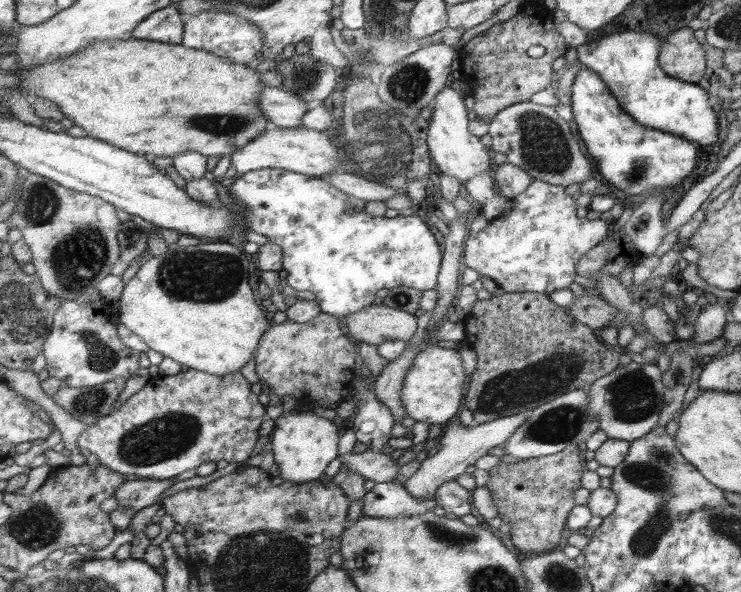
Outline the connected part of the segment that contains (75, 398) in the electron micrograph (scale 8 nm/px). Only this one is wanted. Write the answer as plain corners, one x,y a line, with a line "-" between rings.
118,377
111,381
98,384
98,386
85,386
84,388
72,388
71,386
64,384
51,398
58,407
66,409
66,411
76,417
76,419
90,426
94,424
100,416
104,417
112,412
114,403
120,392
124,390
126,381
127,379
124,379
124,377

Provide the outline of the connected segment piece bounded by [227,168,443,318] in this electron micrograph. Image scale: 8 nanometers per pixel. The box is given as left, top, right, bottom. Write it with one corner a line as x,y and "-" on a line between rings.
282,168
246,172
227,183
236,206
244,212
240,216
244,216
246,228
263,234
268,242
282,247
282,265
287,272
285,279
288,286
294,290
313,292
320,310
326,314
342,318
358,312
372,305
376,292
381,288
408,287
424,292
436,286
442,250
430,228
418,215
397,215
394,218
370,216
364,211
354,210
353,198
335,185
328,184
328,181

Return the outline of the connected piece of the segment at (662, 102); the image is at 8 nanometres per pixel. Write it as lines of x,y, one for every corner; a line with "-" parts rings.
618,32
618,34
610,34
598,42
592,44
585,43
577,47
578,62
584,67
592,69
598,73
607,84
610,91
619,100
622,108
630,116
635,118
637,124
645,128
654,128
662,130
662,132
672,133
676,136
684,137
688,141
700,144
700,146
715,144
718,140
718,118
714,114
714,110
710,108
710,100
708,100
708,92
699,84
680,80
679,77
672,77
659,64
659,55
664,40
654,36
654,34
640,34
640,32

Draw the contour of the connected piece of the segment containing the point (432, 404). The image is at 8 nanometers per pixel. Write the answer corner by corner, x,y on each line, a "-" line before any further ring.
435,341
424,345
404,375
400,400
406,408
406,415
418,422
443,427
444,422
450,421
460,410
460,394
464,394
466,382
464,371
458,350
440,347

